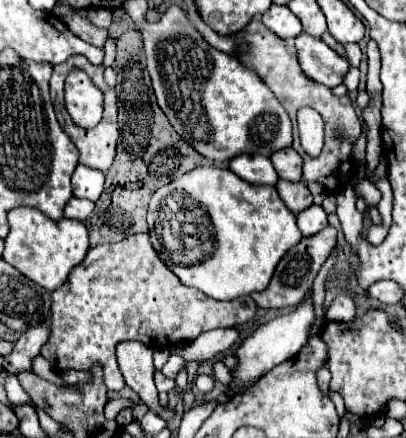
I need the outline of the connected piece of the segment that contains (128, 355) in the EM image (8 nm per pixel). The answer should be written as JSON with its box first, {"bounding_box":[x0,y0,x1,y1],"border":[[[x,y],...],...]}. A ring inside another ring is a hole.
{"bounding_box":[117,341,171,419],"border":[[[123,341],[117,345],[119,369],[125,377],[125,383],[139,395],[139,399],[153,411],[157,411],[163,419],[171,417],[167,407],[161,407],[157,401],[157,389],[153,383],[153,351],[137,341]]]}

